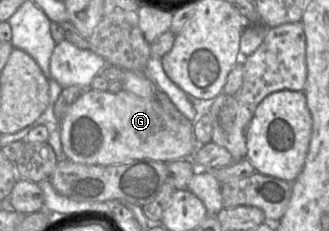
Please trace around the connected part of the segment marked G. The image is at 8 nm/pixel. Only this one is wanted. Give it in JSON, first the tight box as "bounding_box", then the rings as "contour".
{"bounding_box":[59,89,198,166],"contour":[[[88,89],[71,105],[59,124],[63,155],[71,162],[81,165],[110,166],[135,160],[169,163],[191,159],[198,147],[193,136],[192,126],[184,126],[174,119],[156,98],[142,98],[128,91],[111,93]]]}

